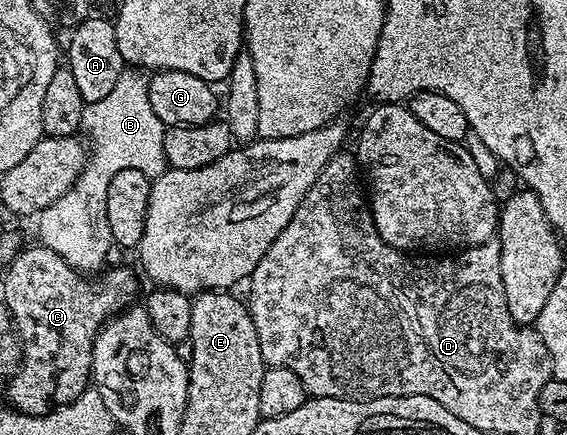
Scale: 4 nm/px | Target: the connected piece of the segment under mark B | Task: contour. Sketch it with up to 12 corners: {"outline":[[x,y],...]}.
{"outline":[[124,68],[84,105],[85,167],[37,214],[38,244],[81,274],[113,250],[105,194],[169,168],[148,78]]}

